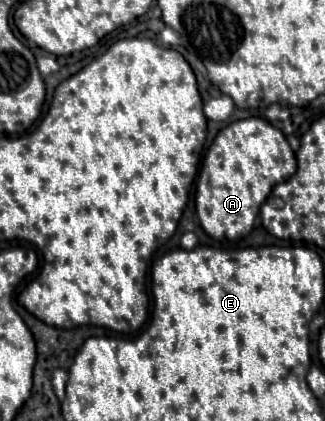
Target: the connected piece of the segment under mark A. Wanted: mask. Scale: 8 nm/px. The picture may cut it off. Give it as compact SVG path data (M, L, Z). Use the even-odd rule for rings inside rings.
M265 118L237 120L225 126L209 146L197 184L195 206L203 230L219 242L239 242L253 230L261 204L279 182L297 170L295 154L281 134Z

